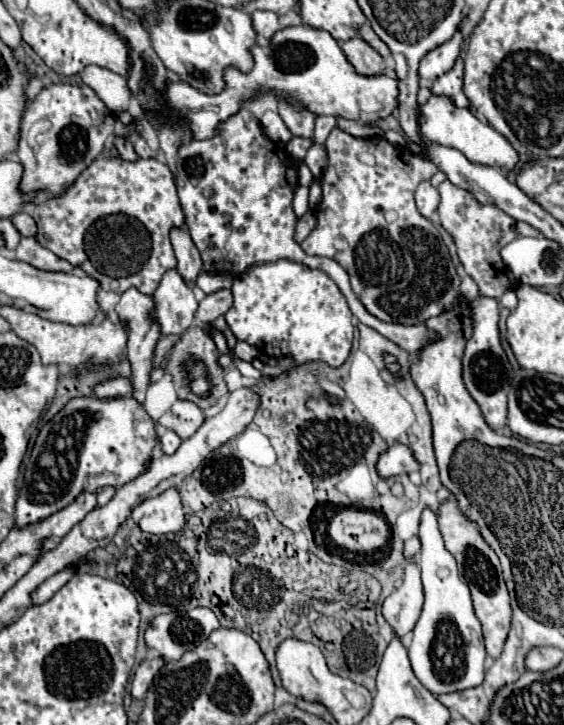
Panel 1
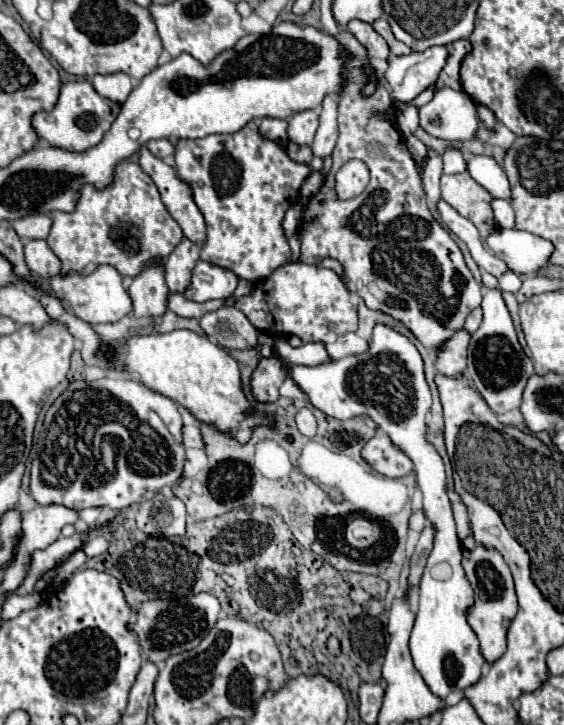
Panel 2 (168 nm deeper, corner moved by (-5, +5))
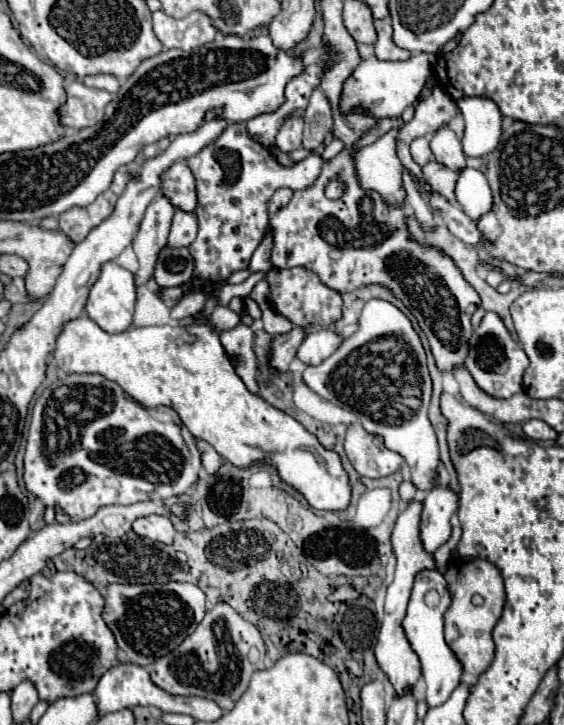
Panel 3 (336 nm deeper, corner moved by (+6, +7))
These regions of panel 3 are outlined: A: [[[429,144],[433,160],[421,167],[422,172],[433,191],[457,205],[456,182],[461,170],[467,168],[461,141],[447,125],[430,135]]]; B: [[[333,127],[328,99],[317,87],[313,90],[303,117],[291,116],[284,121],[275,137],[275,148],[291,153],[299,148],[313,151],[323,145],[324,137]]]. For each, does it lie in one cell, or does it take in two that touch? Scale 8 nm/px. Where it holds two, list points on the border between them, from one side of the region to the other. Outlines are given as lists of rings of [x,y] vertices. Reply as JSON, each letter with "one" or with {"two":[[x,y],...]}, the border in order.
{"A":{"two":[[433,158],[435,161],[449,169],[454,169],[458,173]]},"B":{"two":[[303,117],[302,132],[303,146]]}}

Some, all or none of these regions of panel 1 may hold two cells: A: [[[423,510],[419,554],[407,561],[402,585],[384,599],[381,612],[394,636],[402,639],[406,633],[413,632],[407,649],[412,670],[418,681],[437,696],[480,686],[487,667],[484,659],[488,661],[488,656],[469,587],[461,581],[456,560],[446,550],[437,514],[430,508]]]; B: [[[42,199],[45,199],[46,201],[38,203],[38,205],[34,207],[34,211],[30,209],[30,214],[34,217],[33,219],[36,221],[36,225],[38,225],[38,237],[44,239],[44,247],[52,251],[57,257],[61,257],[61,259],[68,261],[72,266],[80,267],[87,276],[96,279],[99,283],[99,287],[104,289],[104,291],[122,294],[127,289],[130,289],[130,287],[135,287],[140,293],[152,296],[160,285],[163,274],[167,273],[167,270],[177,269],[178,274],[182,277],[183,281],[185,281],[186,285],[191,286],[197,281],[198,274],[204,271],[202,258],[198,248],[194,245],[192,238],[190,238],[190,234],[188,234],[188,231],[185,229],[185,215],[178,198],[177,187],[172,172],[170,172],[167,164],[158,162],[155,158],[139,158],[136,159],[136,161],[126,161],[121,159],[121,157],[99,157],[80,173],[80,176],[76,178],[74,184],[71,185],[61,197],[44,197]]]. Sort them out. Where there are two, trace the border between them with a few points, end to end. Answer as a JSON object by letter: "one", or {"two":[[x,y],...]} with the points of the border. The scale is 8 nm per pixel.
{"A":{"two":[[416,557],[420,570],[423,601],[420,614],[413,626],[413,631]]},"B":{"two":[[184,228],[175,227],[169,232],[170,244],[176,261],[175,268]]}}

